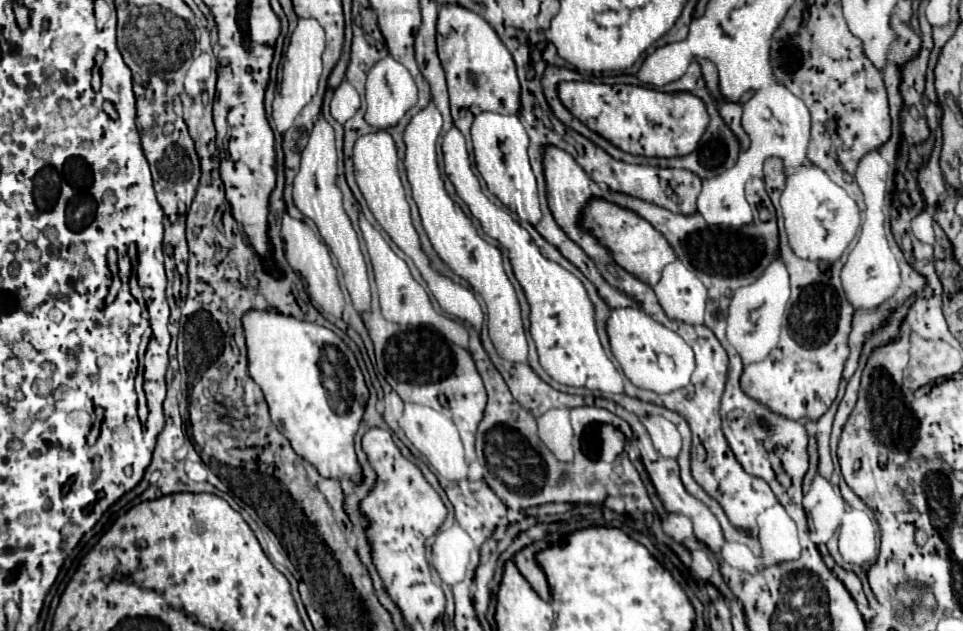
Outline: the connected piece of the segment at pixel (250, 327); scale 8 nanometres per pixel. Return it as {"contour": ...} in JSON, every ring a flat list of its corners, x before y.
{"contour":[[272,308,248,310,242,318,242,326,248,348,248,372,268,402,272,422,290,440,294,452,316,466,324,478,346,476,352,482,360,482,360,466,354,454,354,434,364,414,368,388,356,358,344,340,320,324,298,320]]}

